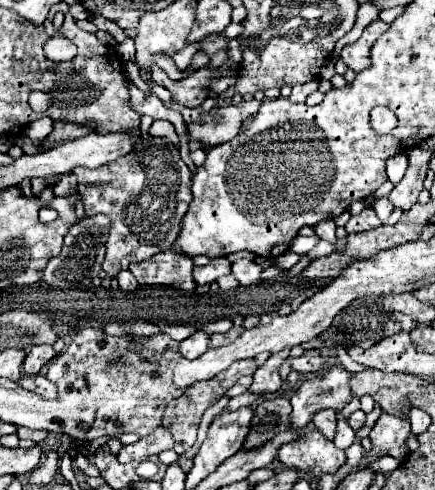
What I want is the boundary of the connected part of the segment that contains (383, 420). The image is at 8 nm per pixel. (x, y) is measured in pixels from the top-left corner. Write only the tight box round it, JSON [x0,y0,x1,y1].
[369,406,411,460]

